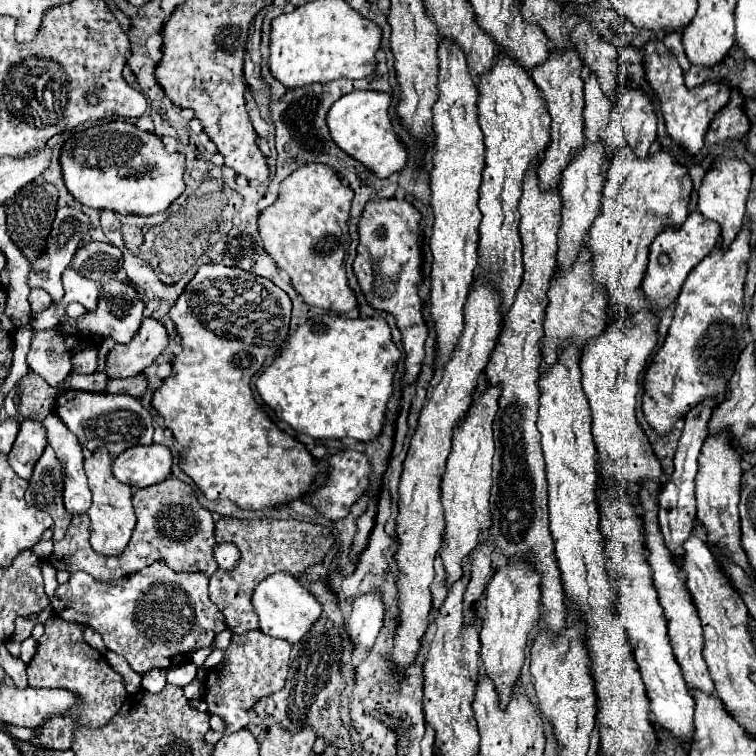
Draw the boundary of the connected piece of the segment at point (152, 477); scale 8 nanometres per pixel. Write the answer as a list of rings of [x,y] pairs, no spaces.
[[[164,445],[130,447],[122,455],[114,457],[112,475],[130,487],[148,487],[164,481],[170,475],[172,453]]]

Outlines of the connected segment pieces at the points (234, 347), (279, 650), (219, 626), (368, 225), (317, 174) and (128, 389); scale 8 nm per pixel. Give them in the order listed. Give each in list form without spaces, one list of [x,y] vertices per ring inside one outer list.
[[[204,263],[198,267],[196,275],[192,277],[192,281],[186,285],[184,293],[176,299],[176,303],[172,305],[172,309],[168,311],[170,319],[174,321],[176,325],[176,331],[178,331],[178,337],[182,339],[182,351],[172,359],[172,373],[162,381],[162,385],[154,391],[154,397],[152,397],[152,407],[160,413],[160,417],[164,419],[164,427],[172,431],[174,439],[182,445],[182,451],[180,451],[180,467],[182,471],[198,485],[198,489],[208,497],[208,499],[230,499],[234,501],[236,505],[240,505],[242,509],[274,509],[278,505],[286,505],[290,497],[302,497],[312,479],[316,477],[318,469],[316,469],[316,463],[312,459],[312,455],[306,451],[306,447],[302,443],[298,443],[294,437],[286,435],[284,431],[280,431],[274,421],[266,415],[264,409],[260,409],[260,405],[254,401],[252,397],[252,389],[250,389],[250,379],[254,377],[256,371],[260,371],[264,367],[264,361],[268,357],[272,357],[280,347],[282,343],[286,341],[288,337],[288,327],[290,327],[290,313],[292,313],[292,303],[290,303],[290,297],[280,289],[280,287],[274,287],[272,281],[264,279],[264,277],[258,277],[254,273],[248,273],[244,269],[236,269],[236,267],[226,267],[226,265],[214,265],[214,263]]]
[[[246,631],[246,635],[232,633],[232,641],[224,655],[222,663],[206,673],[204,701],[208,705],[208,713],[216,713],[226,721],[222,735],[230,735],[248,725],[248,709],[260,697],[278,691],[286,683],[290,669],[290,643],[264,635],[262,631]]]
[[[160,561],[110,583],[98,583],[82,571],[72,573],[68,583],[56,587],[52,609],[68,623],[82,623],[98,631],[104,639],[104,645],[110,651],[122,655],[136,673],[148,673],[152,669],[168,669],[186,663],[186,657],[202,647],[210,647],[214,637],[226,629],[224,615],[208,597],[208,579],[202,577],[202,573],[174,573],[166,563]]]
[[[374,199],[366,203],[362,217],[358,219],[358,255],[354,261],[354,273],[358,285],[368,301],[378,311],[386,311],[396,319],[404,343],[404,377],[402,385],[416,381],[420,371],[420,361],[424,357],[424,341],[428,335],[426,323],[422,319],[422,301],[418,297],[420,277],[420,247],[418,229],[420,213],[408,203],[398,199]]]
[[[322,163],[302,165],[282,181],[278,199],[258,217],[264,251],[290,275],[298,295],[308,305],[334,311],[336,315],[344,315],[358,305],[346,281],[342,249],[350,241],[348,217],[352,197],[352,189],[342,185],[330,167]]]
[[[136,375],[136,377],[128,377],[128,379],[114,379],[114,381],[108,381],[106,393],[120,393],[120,395],[140,397],[146,387],[148,387],[146,379],[144,379],[142,375]]]

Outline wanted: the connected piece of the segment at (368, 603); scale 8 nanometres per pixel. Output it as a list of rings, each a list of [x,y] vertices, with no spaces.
[[[370,593],[354,599],[352,603],[352,613],[346,619],[346,633],[356,649],[370,649],[378,637],[378,631],[382,627],[382,617],[384,617],[384,605],[380,595]]]

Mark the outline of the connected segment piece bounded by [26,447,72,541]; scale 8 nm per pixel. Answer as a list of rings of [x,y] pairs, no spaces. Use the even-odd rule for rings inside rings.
[[[46,447],[28,483],[30,485],[26,489],[26,503],[30,503],[30,507],[38,507],[50,513],[50,517],[54,519],[54,539],[60,541],[72,515],[66,513],[62,503],[60,461],[52,451],[52,447]]]

